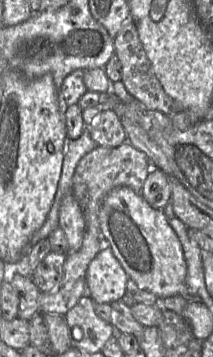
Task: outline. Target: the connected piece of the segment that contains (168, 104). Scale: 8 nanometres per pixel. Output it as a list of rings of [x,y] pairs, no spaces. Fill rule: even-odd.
[[[129,19],[123,25],[118,35],[114,38],[114,52],[114,55],[117,56],[121,62],[121,81],[129,94],[142,102],[147,108],[161,111],[169,116],[183,111],[181,105],[164,91],[160,81],[156,77],[140,41],[137,28],[133,20]]]

